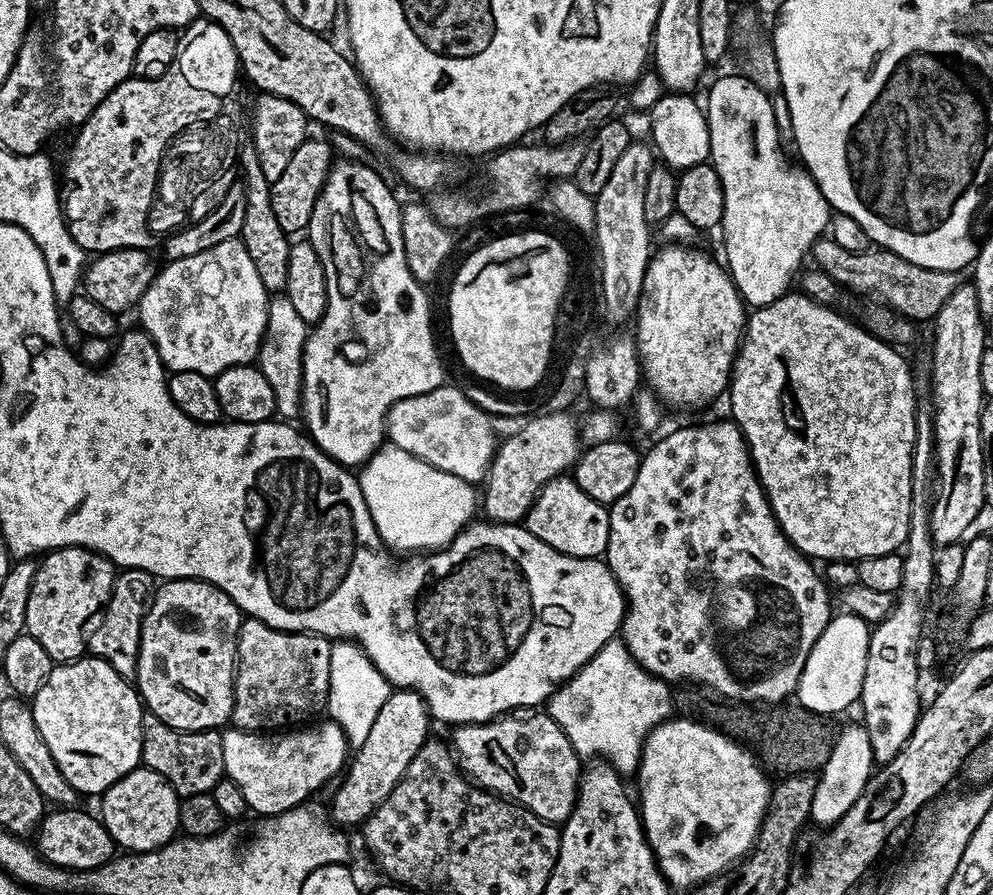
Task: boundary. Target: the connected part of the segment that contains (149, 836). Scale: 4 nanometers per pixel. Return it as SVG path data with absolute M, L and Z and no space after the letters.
M141 766L123 776L118 782L114 782L114 786L110 786L102 793L98 816L99 819L104 821L106 830L111 834L113 841L119 847L120 844L124 847L121 849L132 854L153 852L164 844L171 844L177 835L180 827L180 801L181 797L177 796L176 791L157 772L152 772L149 768Z

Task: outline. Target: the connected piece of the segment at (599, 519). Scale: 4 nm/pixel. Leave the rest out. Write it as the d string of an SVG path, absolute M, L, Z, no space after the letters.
M571 475L556 476L536 495L526 517L526 527L542 542L567 556L578 558L600 558L607 553L610 522L608 508L594 502L582 486L576 484Z

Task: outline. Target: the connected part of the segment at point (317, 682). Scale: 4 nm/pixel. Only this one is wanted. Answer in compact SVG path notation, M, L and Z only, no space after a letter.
M245 619L240 625L240 635L236 637L236 681L231 727L240 728L243 732L268 734L273 730L303 725L313 719L311 716L315 712L323 713L328 703L331 649L332 644L327 636L306 632L283 632L262 623L261 620Z

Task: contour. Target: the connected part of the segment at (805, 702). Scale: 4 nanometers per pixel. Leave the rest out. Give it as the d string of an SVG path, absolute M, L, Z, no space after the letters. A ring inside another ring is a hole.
M833 615L826 630L818 638L806 666L798 689L798 703L825 718L832 718L835 712L844 712L860 699L862 678L866 674L866 654L870 624L860 616ZM800 696L800 697L799 697Z

